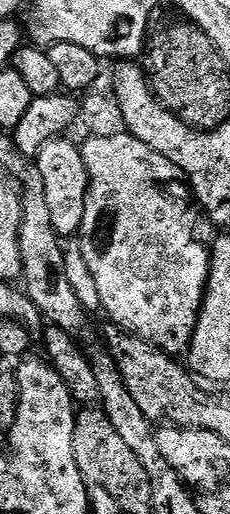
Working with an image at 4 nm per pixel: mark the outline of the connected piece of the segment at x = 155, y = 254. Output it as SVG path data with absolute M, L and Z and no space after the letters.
M125 130L110 137L89 137L81 141L80 147L90 179L90 189L86 195L89 211L110 211L114 215L106 249L103 252L90 252L86 256L86 268L94 279L94 292L103 310L110 315L109 323L134 333L149 344L155 344L161 352L185 353L194 337L202 299L206 296L206 283L210 277L210 248L198 241L198 232L194 229L189 210L162 189L162 184L179 179L178 167L168 162L164 154L156 154L152 146L140 142L140 138Z

